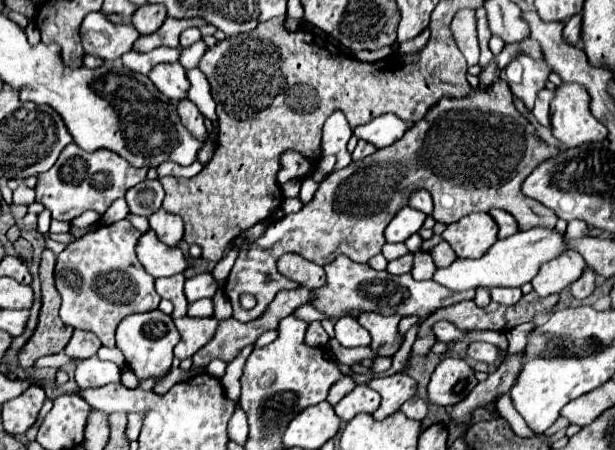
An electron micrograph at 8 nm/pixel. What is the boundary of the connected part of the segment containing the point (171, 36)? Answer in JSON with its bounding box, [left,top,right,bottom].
[133,17,207,51]

